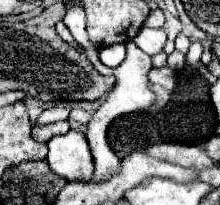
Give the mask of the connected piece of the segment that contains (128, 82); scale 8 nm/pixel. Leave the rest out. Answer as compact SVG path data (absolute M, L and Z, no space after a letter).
M133 40L125 42L125 48L127 48L127 56L125 56L123 64L113 68L113 72L109 72L109 74L113 74L117 78L117 84L115 84L113 92L109 94L107 102L95 112L93 120L87 124L87 140L89 140L89 146L91 146L91 154L95 158L95 178L97 180L107 178L107 176L111 176L111 174L115 174L119 170L119 158L115 154L109 154L107 126L119 116L133 114L133 112L147 112L147 108L155 102L155 94L149 90L149 80L147 80L147 74L153 68L151 56L147 56L143 50L139 50Z

